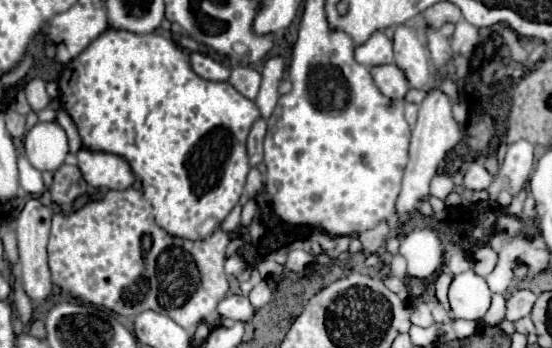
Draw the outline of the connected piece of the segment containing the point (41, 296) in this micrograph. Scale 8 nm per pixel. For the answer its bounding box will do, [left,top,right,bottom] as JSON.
[17,198,53,304]

